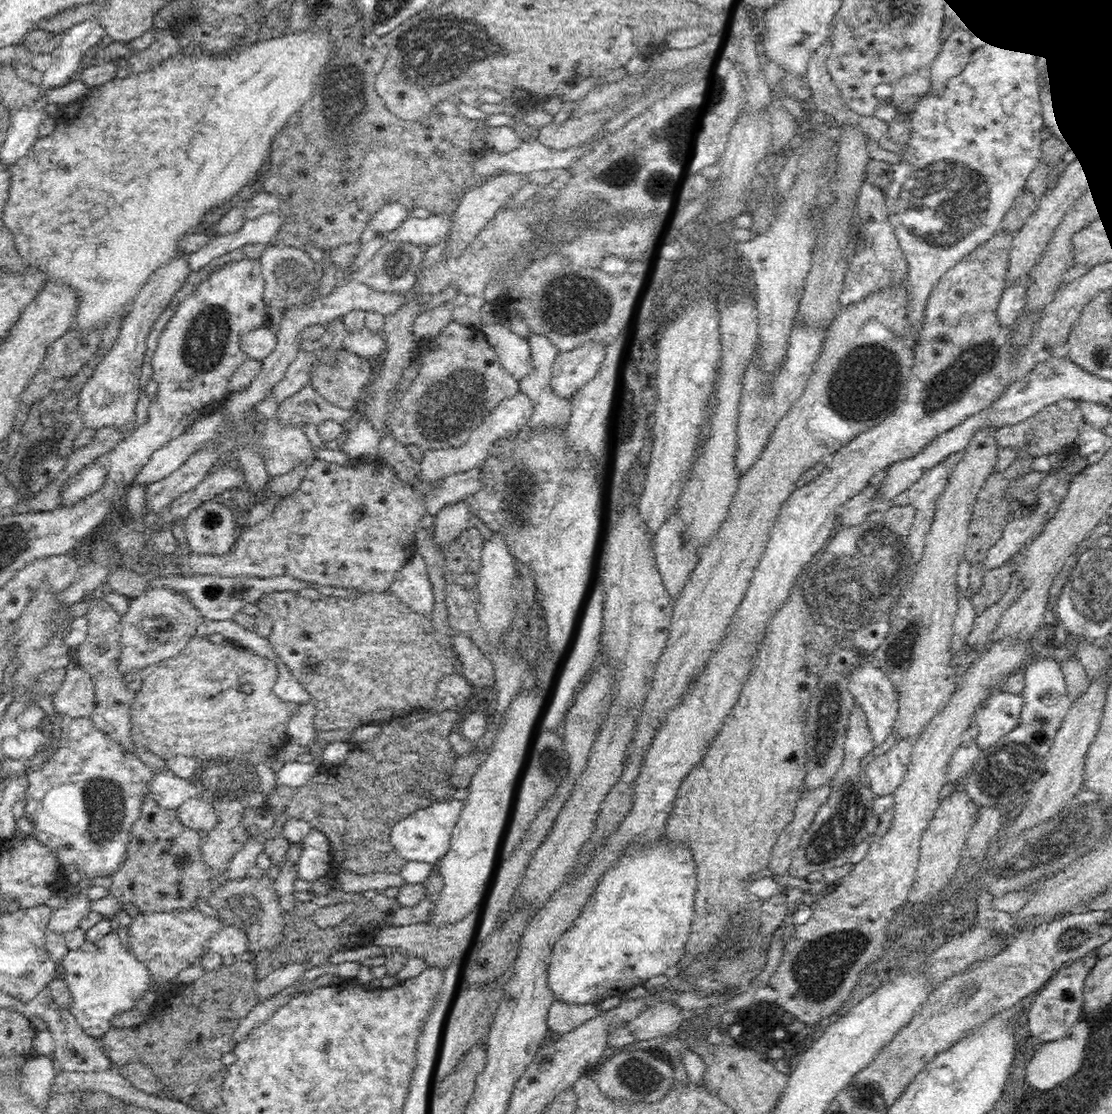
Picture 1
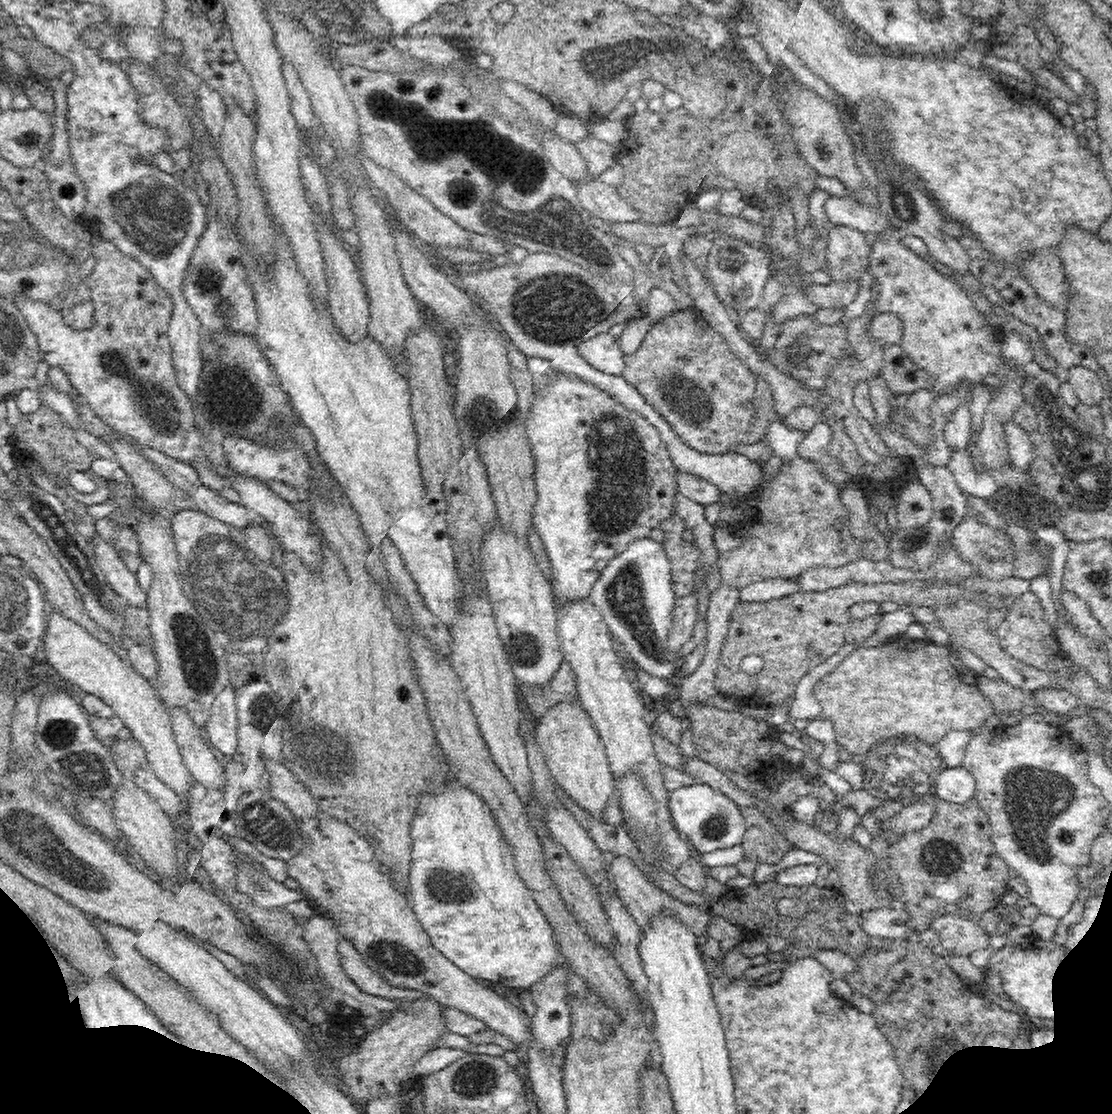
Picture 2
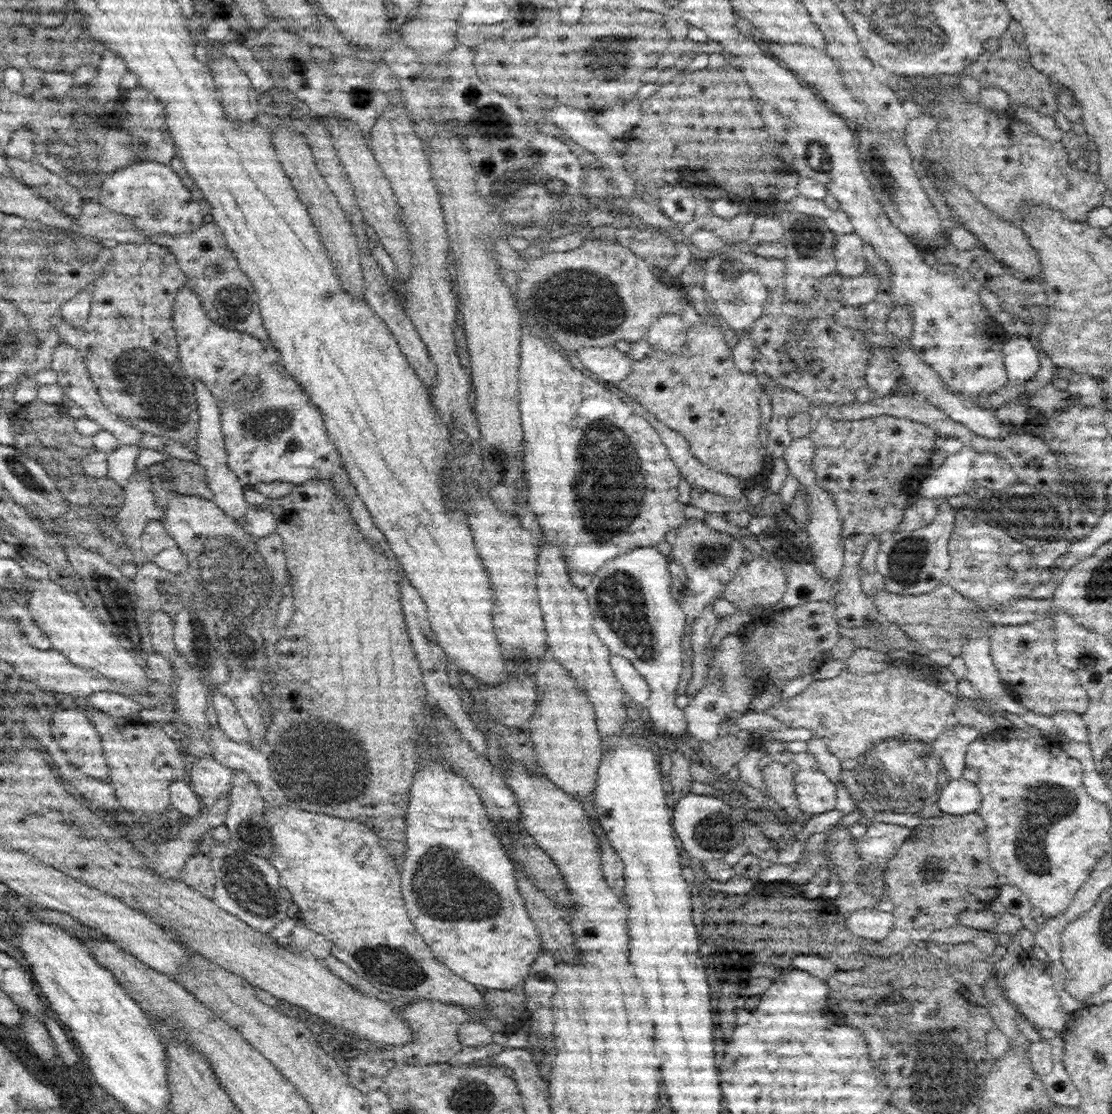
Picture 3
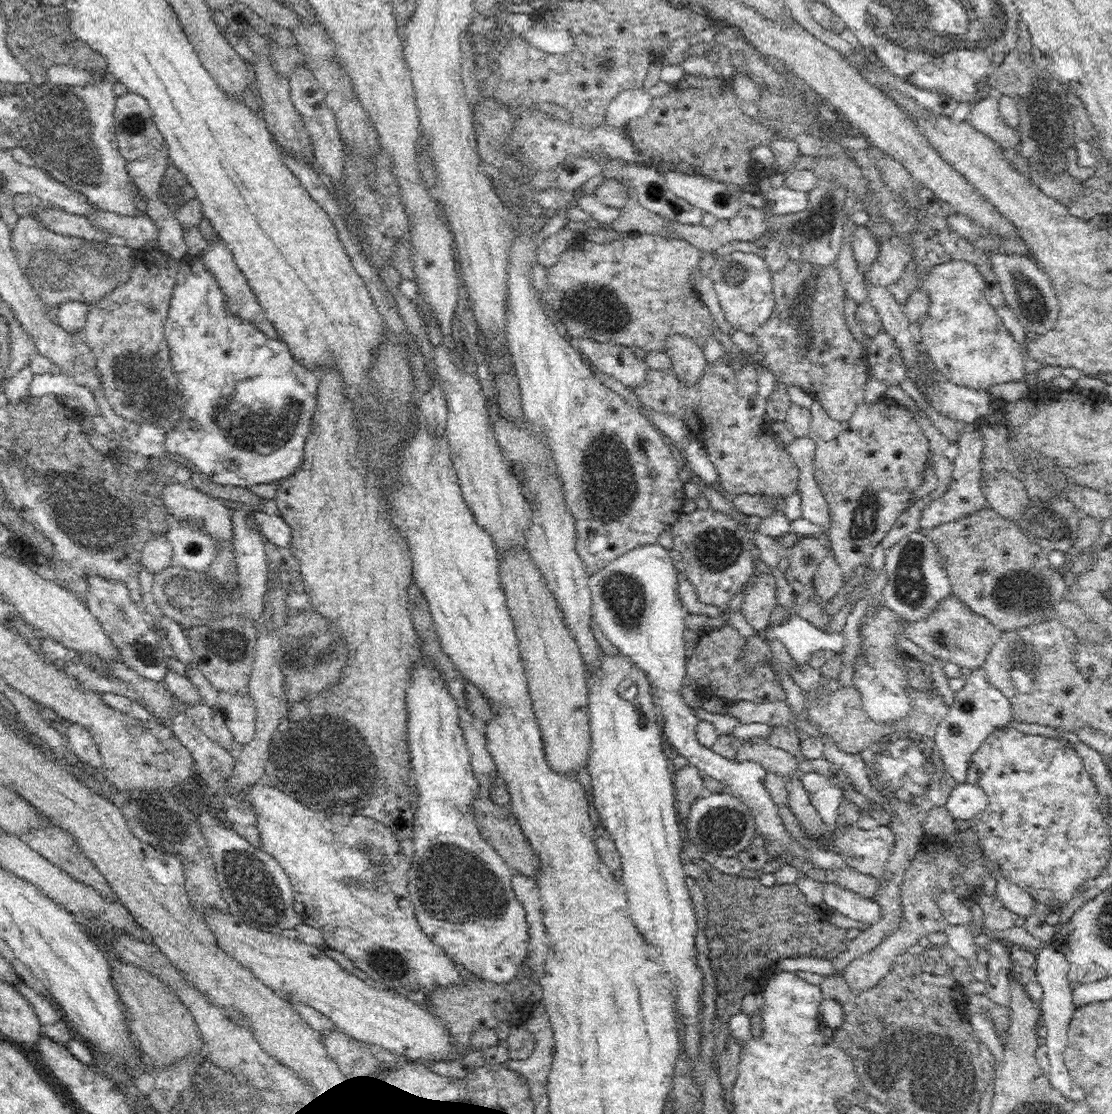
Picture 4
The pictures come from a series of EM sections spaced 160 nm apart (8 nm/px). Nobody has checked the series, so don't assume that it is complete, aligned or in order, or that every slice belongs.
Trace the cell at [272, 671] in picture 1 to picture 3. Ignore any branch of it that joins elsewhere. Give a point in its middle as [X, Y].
[852, 712]

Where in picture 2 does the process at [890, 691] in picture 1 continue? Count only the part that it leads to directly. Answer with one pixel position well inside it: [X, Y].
[223, 726]

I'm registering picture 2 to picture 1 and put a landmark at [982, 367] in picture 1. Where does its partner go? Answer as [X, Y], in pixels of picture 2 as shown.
[117, 377]

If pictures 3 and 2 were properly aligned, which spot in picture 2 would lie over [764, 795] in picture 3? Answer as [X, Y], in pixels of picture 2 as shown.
[770, 786]

